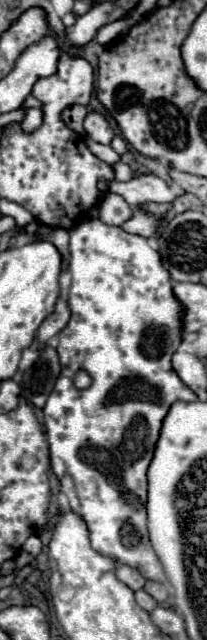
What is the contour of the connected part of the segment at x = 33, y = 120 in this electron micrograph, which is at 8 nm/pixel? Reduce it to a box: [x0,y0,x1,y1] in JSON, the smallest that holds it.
[19,109,43,133]

